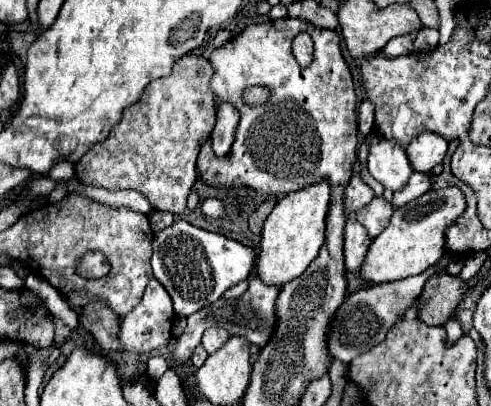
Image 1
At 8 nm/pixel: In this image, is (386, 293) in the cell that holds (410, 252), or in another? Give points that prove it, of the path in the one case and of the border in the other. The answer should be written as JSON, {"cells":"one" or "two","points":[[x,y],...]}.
{"cells":"two","points":[[369,285],[389,283],[406,279],[406,277],[420,275],[420,273],[435,265],[446,253]]}

